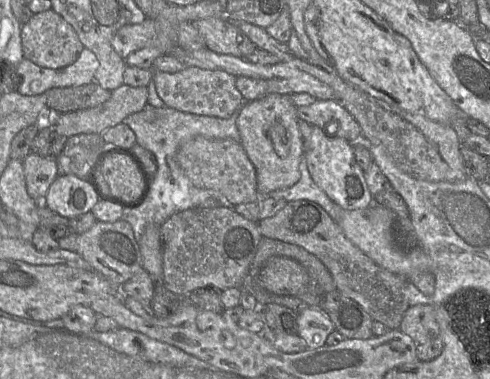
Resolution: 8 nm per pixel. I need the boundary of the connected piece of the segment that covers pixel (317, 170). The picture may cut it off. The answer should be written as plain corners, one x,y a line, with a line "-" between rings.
311,126
306,161
313,181
343,210
361,210
370,207
374,203
373,196
365,181
364,171
355,160
353,142
341,137
328,136
325,131
325,128

